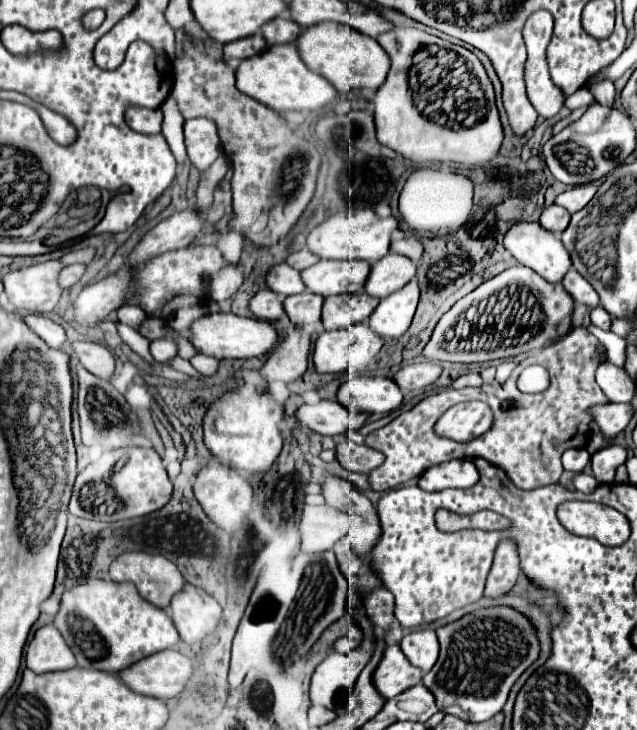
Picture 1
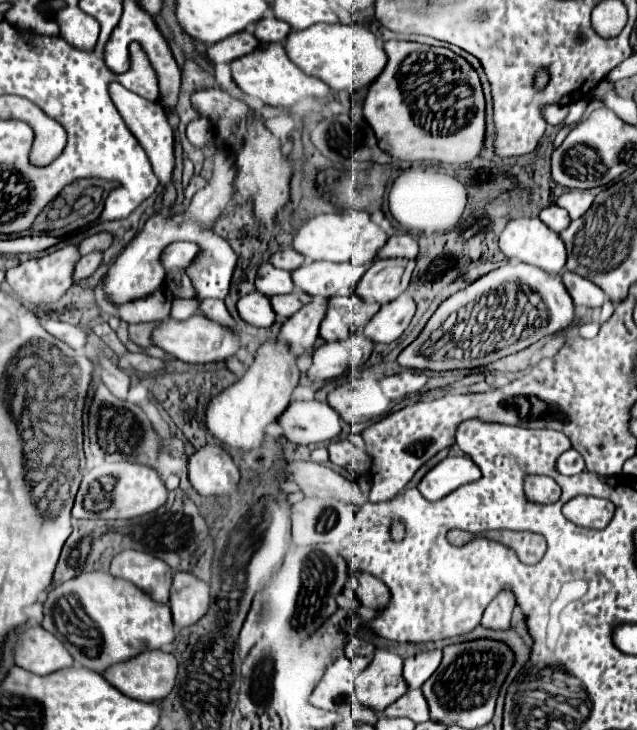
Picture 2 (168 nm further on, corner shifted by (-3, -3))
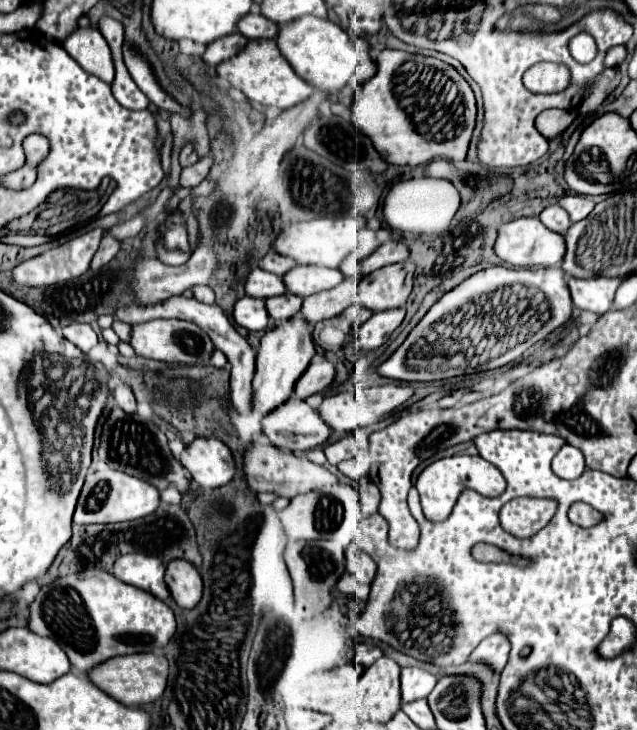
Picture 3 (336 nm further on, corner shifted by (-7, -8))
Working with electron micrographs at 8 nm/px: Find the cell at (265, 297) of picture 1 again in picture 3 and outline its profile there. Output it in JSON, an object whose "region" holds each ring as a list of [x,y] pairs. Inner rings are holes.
{"region":[[[242,297],[234,303],[234,321],[248,331],[262,331],[268,327],[268,313],[262,299]]]}

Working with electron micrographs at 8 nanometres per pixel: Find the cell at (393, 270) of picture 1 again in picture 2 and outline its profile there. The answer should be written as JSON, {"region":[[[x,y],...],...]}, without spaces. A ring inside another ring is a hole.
{"region":[[[408,258],[376,260],[374,266],[362,276],[356,292],[366,302],[388,304],[396,300],[402,292],[406,292],[412,270],[414,270],[414,260]]]}

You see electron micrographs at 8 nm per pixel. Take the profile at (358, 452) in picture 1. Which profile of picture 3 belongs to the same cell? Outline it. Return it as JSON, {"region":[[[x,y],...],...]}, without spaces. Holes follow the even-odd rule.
{"region":[[[344,437],[344,439],[340,439],[340,441],[332,443],[332,445],[326,445],[324,453],[326,453],[328,463],[332,463],[332,465],[338,465],[340,461],[350,459],[350,439]]]}

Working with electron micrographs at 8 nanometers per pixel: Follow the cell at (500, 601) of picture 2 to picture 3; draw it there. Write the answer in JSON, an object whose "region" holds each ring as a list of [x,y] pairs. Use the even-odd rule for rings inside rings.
{"region":[[[494,633],[474,649],[474,653],[470,655],[470,661],[472,663],[484,663],[494,673],[500,675],[506,661],[508,661],[508,653],[510,653],[508,637],[502,635],[502,633]]]}

